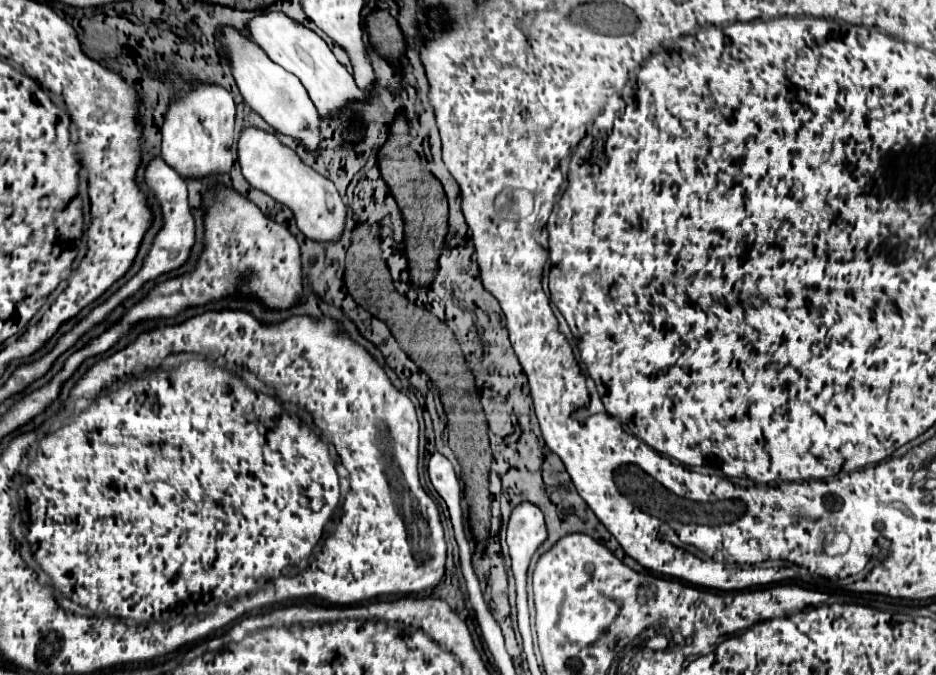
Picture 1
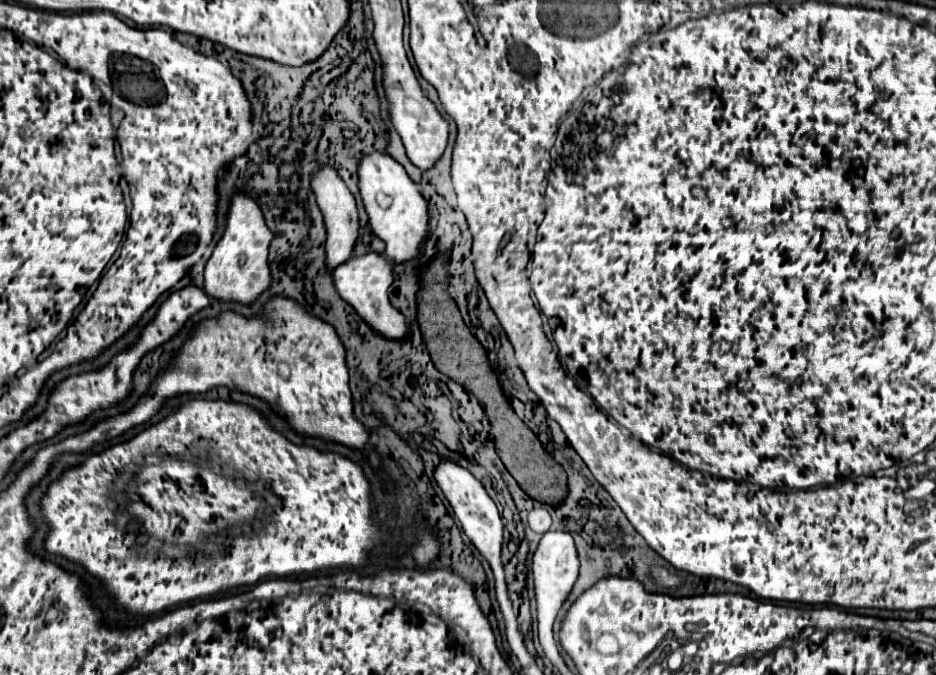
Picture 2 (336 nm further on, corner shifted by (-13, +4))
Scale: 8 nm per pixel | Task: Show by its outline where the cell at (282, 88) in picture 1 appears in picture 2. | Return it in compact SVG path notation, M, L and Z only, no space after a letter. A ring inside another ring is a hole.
M326 166L326 170L322 170L322 174L318 174L318 178L314 178L314 186L312 186L318 206L324 214L324 222L326 222L326 230L328 230L328 240L326 240L326 270L332 274L336 266L344 264L352 252L354 252L354 244L358 238L358 212L356 212L356 200L350 194L350 190L346 188L346 184L342 182L342 178L336 174L336 170L330 170Z

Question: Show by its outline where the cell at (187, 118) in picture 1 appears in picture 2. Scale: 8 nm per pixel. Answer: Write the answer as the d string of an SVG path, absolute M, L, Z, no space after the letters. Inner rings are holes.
M236 194L230 210L228 210L228 224L222 240L216 244L206 270L204 270L204 292L208 298L220 302L240 302L242 306L252 306L256 298L266 292L272 284L270 268L268 268L268 244L272 240L272 232L268 230L264 216L258 204L244 196Z

